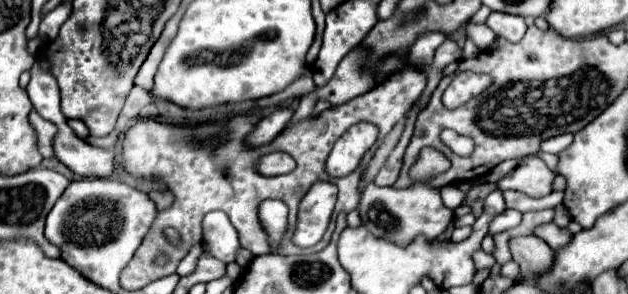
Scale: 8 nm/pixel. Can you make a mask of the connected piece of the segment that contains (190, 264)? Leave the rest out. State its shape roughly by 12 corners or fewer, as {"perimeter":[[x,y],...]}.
{"perimeter":[[203,246],[193,250],[181,260],[177,274],[187,276],[195,270],[203,254]]}

